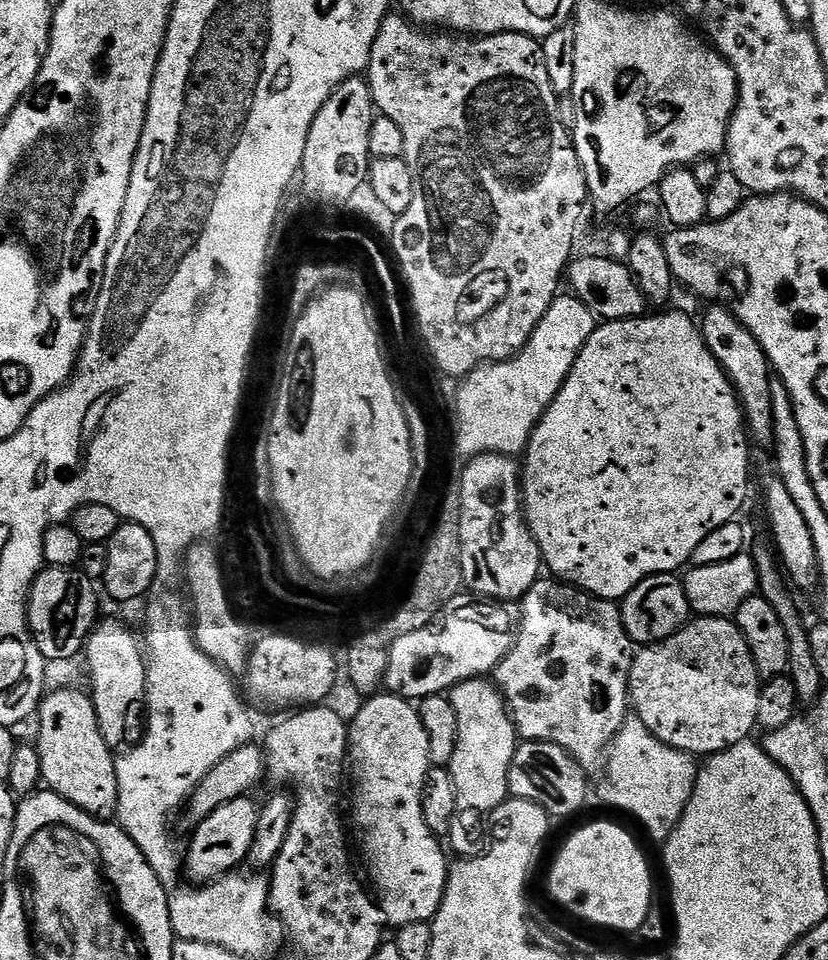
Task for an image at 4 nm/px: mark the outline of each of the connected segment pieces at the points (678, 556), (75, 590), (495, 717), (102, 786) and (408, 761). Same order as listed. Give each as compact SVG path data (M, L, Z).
M664 312L661 316L645 314L637 316L634 320L609 320L601 323L594 330L594 334L590 334L586 346L582 346L582 350L578 354L578 358L574 362L566 382L558 390L558 394L554 398L552 405L546 410L546 414L536 424L536 429L532 431L527 449L522 456L522 507L524 509L524 517L528 519L528 529L532 531L534 538L540 543L540 558L546 565L547 571L549 568L552 571L549 573L555 579L565 584L570 584L573 588L580 588L583 592L591 594L591 596L601 596L602 599L613 602L623 601L624 597L630 594L630 590L634 590L634 586L638 586L638 582L642 582L647 576L662 574L663 572L679 573L691 561L698 542L702 542L702 538L706 538L706 534L710 534L710 530L718 530L718 526L735 520L741 515L739 513L740 507L743 506L744 499L748 496L747 435L749 436L749 433L746 431L744 409L740 406L740 400L736 396L736 389L728 381L728 375L724 373L724 367L716 361L714 354L710 354L710 350L704 341L704 333L698 327L697 321L695 324L690 317L683 316L680 312Z
M48 566L36 575L36 580L32 583L32 593L28 596L28 629L45 661L68 660L71 656L79 657L83 653L86 641L98 623L96 588L94 581L76 568Z
M477 678L457 684L450 699L458 714L458 746L454 746L450 765L454 790L458 790L458 810L450 841L461 857L468 858L474 852L472 843L476 840L476 827L509 799L508 775L518 747L518 733L508 703L491 679Z
M76 688L49 691L40 701L39 716L38 747L43 783L86 814L97 818L111 817L118 802L117 757L106 738L102 738L102 730L98 730L98 714L92 705L91 695Z
M376 694L360 708L360 713L353 720L350 720L348 729L348 743L350 745L350 772L356 775L356 824L360 827L360 832L364 835L364 860L368 863L368 872L372 875L372 880L376 883L374 896L380 905L380 913L384 915L385 921L389 925L399 926L402 924L413 924L414 922L429 923L436 919L436 912L440 908L440 903L444 897L444 887L448 884L448 874L450 871L450 860L444 857L444 848L441 841L426 826L426 818L422 814L422 802L424 801L424 784L428 780L428 770L432 764L430 758L430 737L426 734L426 726L422 726L420 709L413 701L404 700L401 696L391 694Z

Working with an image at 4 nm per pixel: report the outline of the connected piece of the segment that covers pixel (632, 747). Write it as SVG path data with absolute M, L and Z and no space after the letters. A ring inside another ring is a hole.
M629 718L624 721L624 725L608 747L606 763L602 769L604 781L600 784L600 800L612 808L629 812L657 842L663 842L670 838L670 834L678 826L684 808L690 802L690 796L694 794L697 771L698 760L691 752L683 752L662 742L640 719Z

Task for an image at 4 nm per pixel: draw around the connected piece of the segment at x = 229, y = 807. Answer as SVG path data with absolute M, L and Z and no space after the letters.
M251 795L234 798L234 802L226 802L226 806L218 806L214 814L210 814L205 820L195 825L196 833L192 836L192 845L186 848L186 876L192 882L211 882L219 880L221 876L227 876L239 866L243 860L247 861L252 855L254 844L254 832L258 830L261 805L252 801Z

